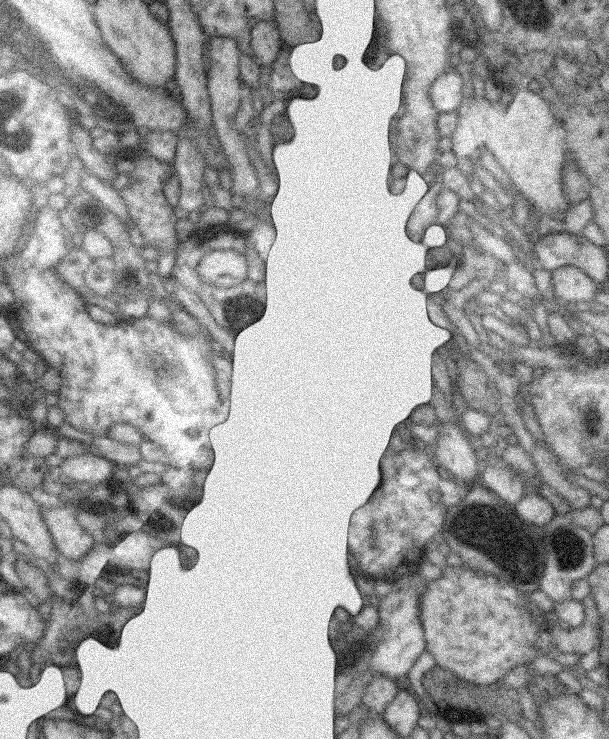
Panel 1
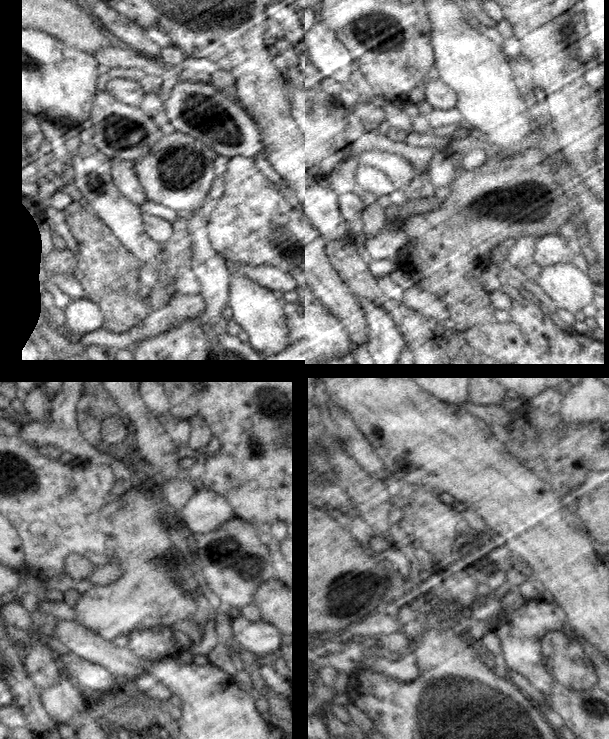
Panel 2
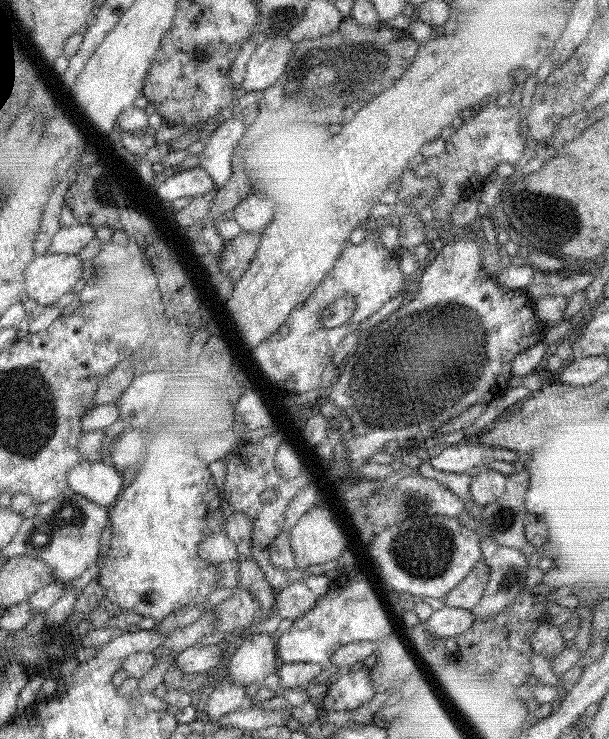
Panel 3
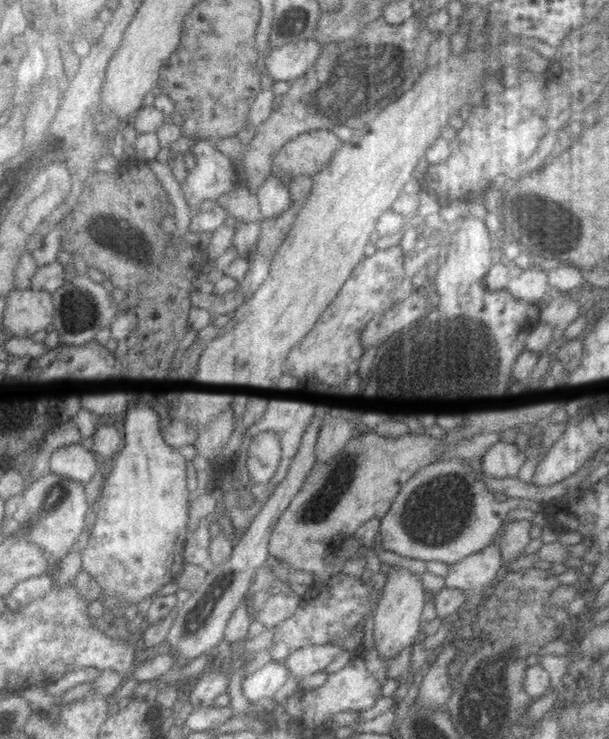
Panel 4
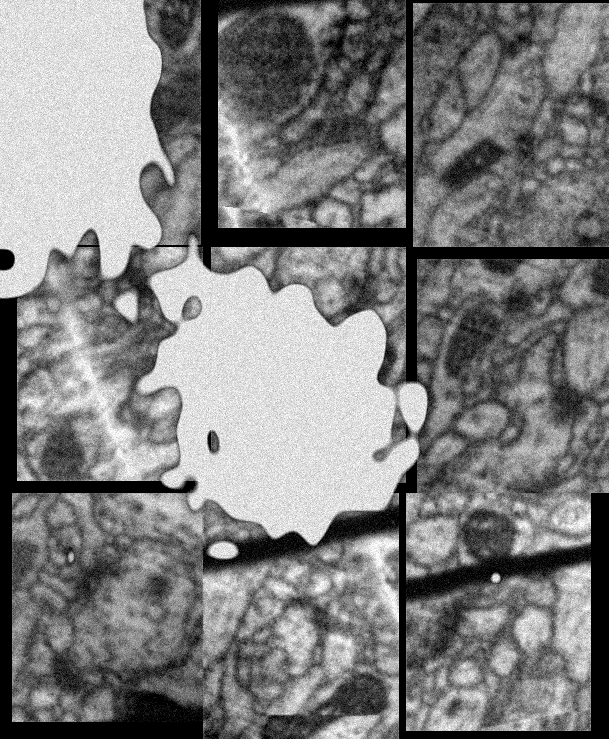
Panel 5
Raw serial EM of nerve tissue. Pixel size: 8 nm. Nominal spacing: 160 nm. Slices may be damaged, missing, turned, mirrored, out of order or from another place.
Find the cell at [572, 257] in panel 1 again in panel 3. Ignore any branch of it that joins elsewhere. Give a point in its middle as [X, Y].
[72, 239]

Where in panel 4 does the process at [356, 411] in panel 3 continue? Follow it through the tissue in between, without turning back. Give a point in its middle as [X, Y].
[442, 380]

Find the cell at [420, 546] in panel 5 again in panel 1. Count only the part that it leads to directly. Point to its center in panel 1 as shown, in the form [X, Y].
[569, 283]

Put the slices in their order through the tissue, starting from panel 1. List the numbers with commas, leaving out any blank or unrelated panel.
1, 2, 3, 4, 5

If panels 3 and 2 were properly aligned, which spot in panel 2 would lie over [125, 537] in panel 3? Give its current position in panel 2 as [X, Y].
[180, 559]

